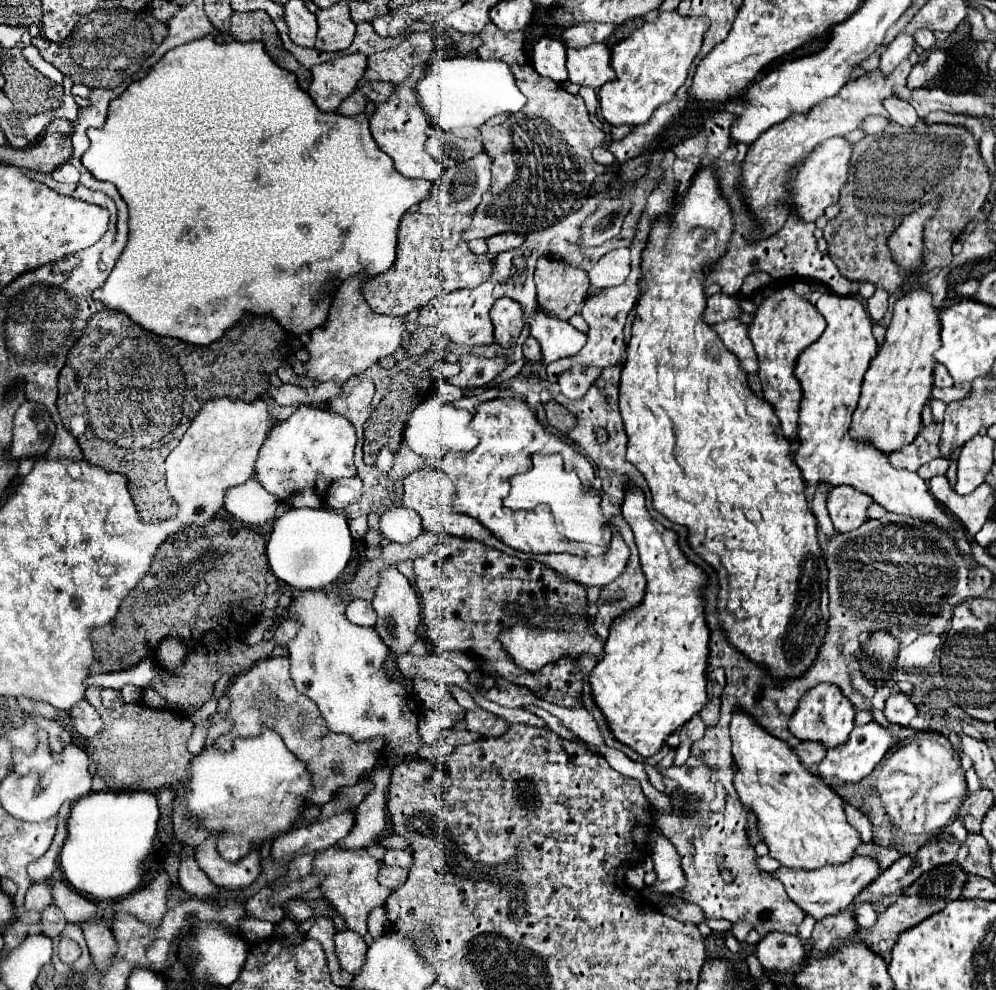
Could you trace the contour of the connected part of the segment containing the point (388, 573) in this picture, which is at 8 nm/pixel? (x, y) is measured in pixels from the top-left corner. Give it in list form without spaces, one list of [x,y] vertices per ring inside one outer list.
[[[389,566],[381,572],[381,584],[377,588],[377,594],[373,598],[373,608],[377,612],[377,624],[375,630],[379,632],[379,636],[383,638],[383,642],[391,648],[391,652],[395,654],[405,654],[409,652],[409,648],[413,646],[413,642],[417,640],[417,626],[421,622],[419,614],[419,598],[413,590],[413,586],[409,584],[409,580],[405,576],[401,576],[395,566]]]

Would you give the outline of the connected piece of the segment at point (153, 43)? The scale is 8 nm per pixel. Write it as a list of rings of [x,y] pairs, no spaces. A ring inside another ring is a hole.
[[[97,10],[83,16],[73,34],[61,44],[49,42],[47,38],[33,38],[31,44],[39,50],[41,58],[53,64],[59,72],[73,78],[75,84],[83,84],[91,90],[95,88],[115,88],[125,78],[135,74],[147,56],[151,56],[157,46],[167,36],[167,24],[155,20],[149,12],[129,12],[129,10]]]

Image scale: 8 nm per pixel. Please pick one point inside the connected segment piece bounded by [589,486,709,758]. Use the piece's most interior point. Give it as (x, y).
(651, 680)

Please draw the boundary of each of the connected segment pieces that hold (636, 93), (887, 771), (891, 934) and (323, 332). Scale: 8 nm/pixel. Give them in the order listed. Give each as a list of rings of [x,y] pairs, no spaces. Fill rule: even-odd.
[[[663,12],[653,22],[645,22],[629,38],[613,46],[611,66],[617,80],[607,82],[599,90],[601,114],[611,126],[639,126],[649,122],[651,114],[663,102],[669,102],[687,78],[693,58],[699,54],[703,34],[709,30],[709,18],[679,16],[677,12]]]
[[[917,732],[915,736],[899,742],[893,754],[885,758],[877,774],[877,790],[875,788],[861,790],[861,784],[837,786],[837,794],[843,798],[843,802],[857,806],[861,812],[869,814],[873,822],[875,844],[873,842],[863,844],[863,848],[859,848],[855,854],[875,858],[879,870],[883,872],[901,856],[911,856],[915,850],[925,846],[925,842],[929,842],[917,834],[937,836],[941,834],[943,828],[947,828],[955,820],[955,814],[967,796],[967,782],[965,782],[965,770],[961,768],[961,758],[951,748],[949,738],[937,732]],[[885,812],[889,814],[895,826],[891,822],[885,822],[887,818]],[[881,846],[893,846],[893,848],[881,848]],[[895,848],[901,852],[901,856],[897,854]]]
[[[957,862],[943,864],[939,868],[933,868],[933,870],[925,872],[921,878],[917,878],[913,882],[913,886],[905,888],[901,892],[901,896],[887,910],[877,914],[877,926],[871,926],[871,930],[857,928],[857,934],[851,936],[851,942],[865,942],[877,956],[881,956],[885,962],[889,962],[893,944],[897,942],[897,936],[901,932],[917,926],[925,918],[933,916],[935,912],[941,912],[949,902],[957,900],[961,896],[961,888],[963,888],[965,880],[967,880],[967,874],[961,870],[961,866]]]
[[[359,276],[341,282],[339,288],[333,292],[327,326],[315,328],[311,332],[311,342],[307,344],[309,360],[305,366],[307,366],[307,376],[315,380],[315,384],[329,382],[329,380],[345,382],[351,376],[365,372],[369,366],[373,366],[381,358],[393,356],[395,350],[403,346],[405,334],[411,334],[405,318],[375,314],[363,302],[363,294],[359,286],[363,286]]]

